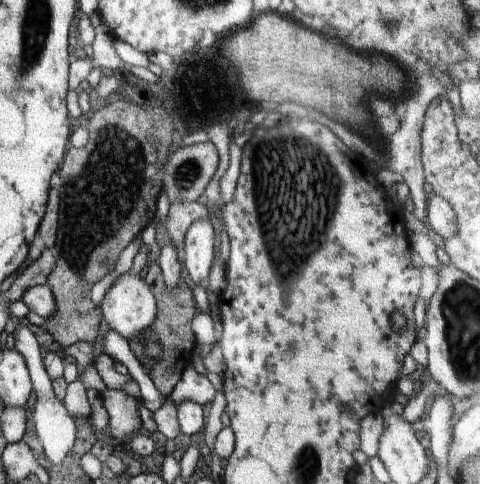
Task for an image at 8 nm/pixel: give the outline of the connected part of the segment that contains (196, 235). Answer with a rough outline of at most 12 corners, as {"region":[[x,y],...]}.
{"region":[[198,220],[186,232],[184,266],[192,282],[209,288],[214,227]]}

